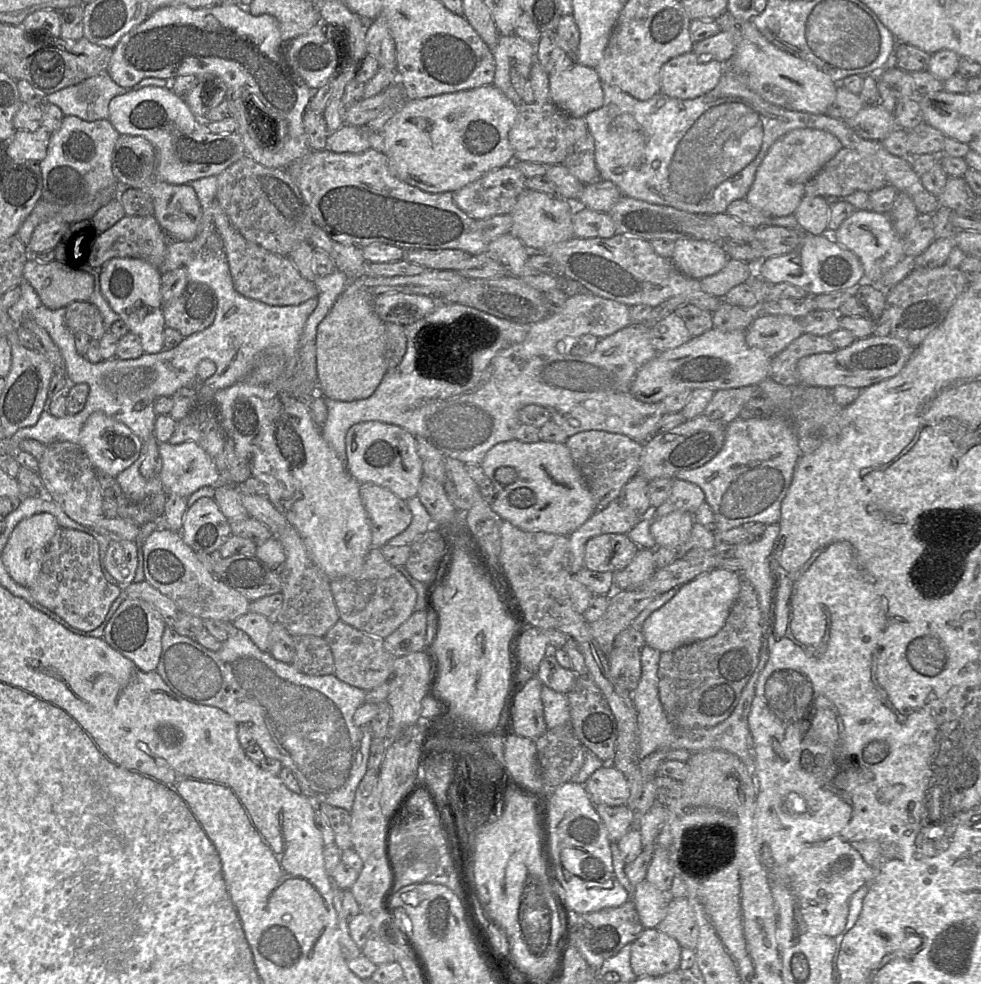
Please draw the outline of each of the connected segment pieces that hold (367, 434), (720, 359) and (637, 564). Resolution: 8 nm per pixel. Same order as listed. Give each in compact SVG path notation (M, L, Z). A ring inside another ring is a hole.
M365 421L348 429L345 445L346 467L360 484L370 482L382 486L405 501L417 495L423 469L415 437L410 432L393 424Z
M711 328L700 336L692 337L683 345L669 349L658 354L644 364L636 373L631 391L633 395L646 403L659 403L668 395L686 389L710 389L714 392L740 388L749 385L758 385L762 380L769 377L771 357L763 350L751 347L745 340L745 331L720 331Z
M640 548L631 562L614 573L614 590L639 588L656 571L654 551Z

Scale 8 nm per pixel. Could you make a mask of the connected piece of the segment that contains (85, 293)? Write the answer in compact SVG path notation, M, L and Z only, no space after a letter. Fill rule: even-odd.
M28 259L23 278L35 289L42 303L52 310L67 307L75 301L89 302L94 291L92 275L56 260L45 263Z

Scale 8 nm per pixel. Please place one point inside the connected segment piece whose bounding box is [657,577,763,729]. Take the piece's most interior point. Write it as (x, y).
(700, 684)

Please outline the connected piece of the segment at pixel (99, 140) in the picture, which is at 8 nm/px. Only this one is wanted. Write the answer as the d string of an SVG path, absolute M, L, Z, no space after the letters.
M64 116L60 128L50 134L47 155L39 162L43 183L42 199L59 205L68 205L93 198L107 188L121 191L121 186L112 171L113 151L120 133L108 119L88 122L77 116Z

